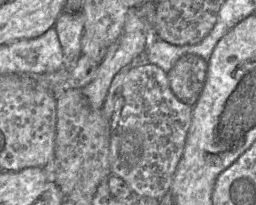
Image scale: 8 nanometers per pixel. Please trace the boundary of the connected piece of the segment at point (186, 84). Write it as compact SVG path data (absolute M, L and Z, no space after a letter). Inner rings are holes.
M186 54L167 72L170 88L180 101L195 105L205 83L207 67L208 62L202 57Z

